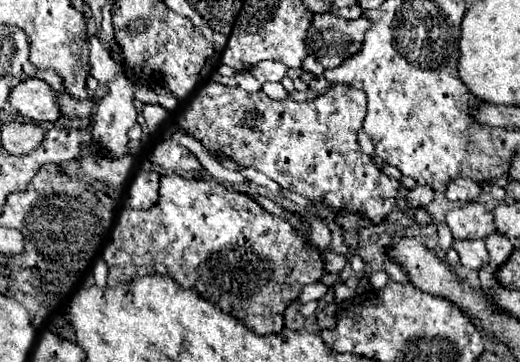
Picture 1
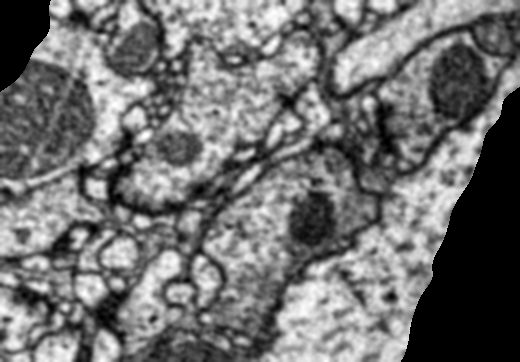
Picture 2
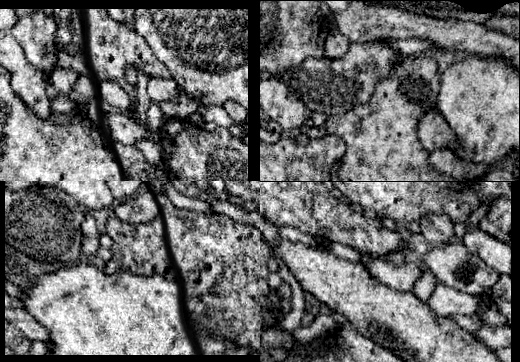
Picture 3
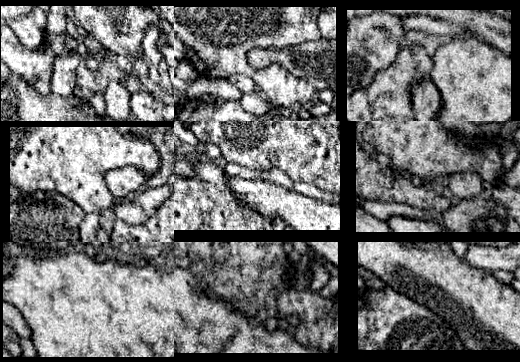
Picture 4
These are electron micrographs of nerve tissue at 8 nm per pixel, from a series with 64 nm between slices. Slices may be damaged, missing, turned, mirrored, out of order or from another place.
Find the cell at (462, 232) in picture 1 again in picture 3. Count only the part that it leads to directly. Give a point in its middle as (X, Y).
(402, 278)

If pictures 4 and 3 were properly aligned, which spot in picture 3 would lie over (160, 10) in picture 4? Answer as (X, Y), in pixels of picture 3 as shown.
(140, 34)

